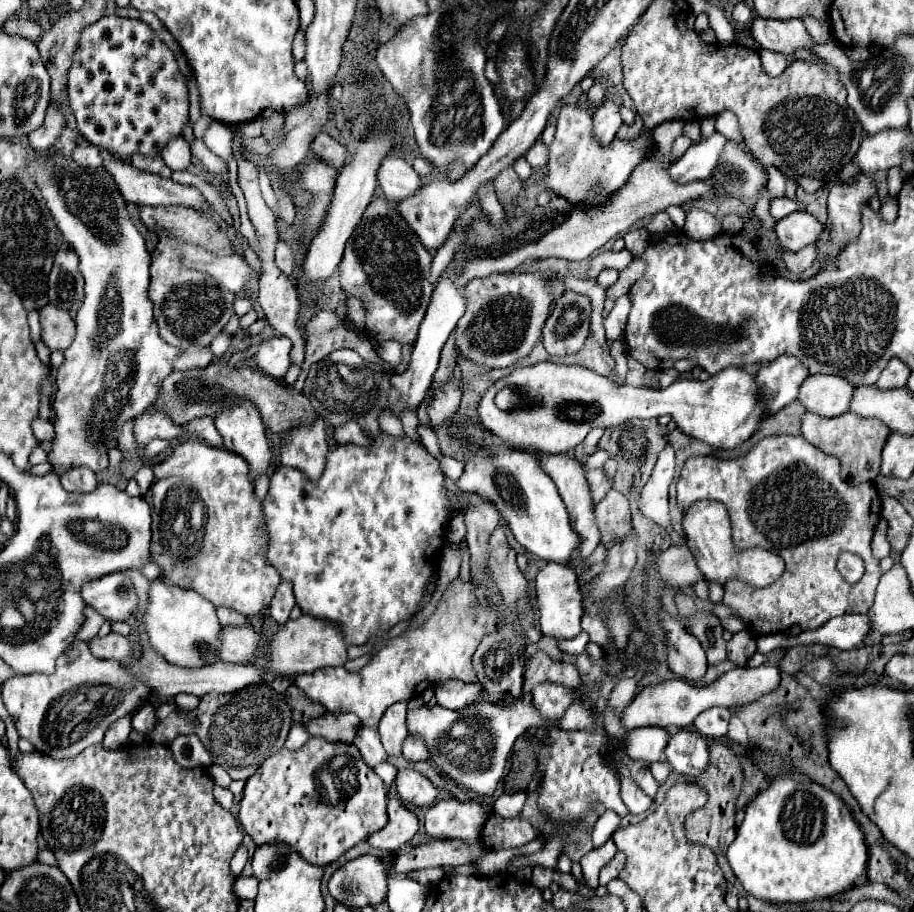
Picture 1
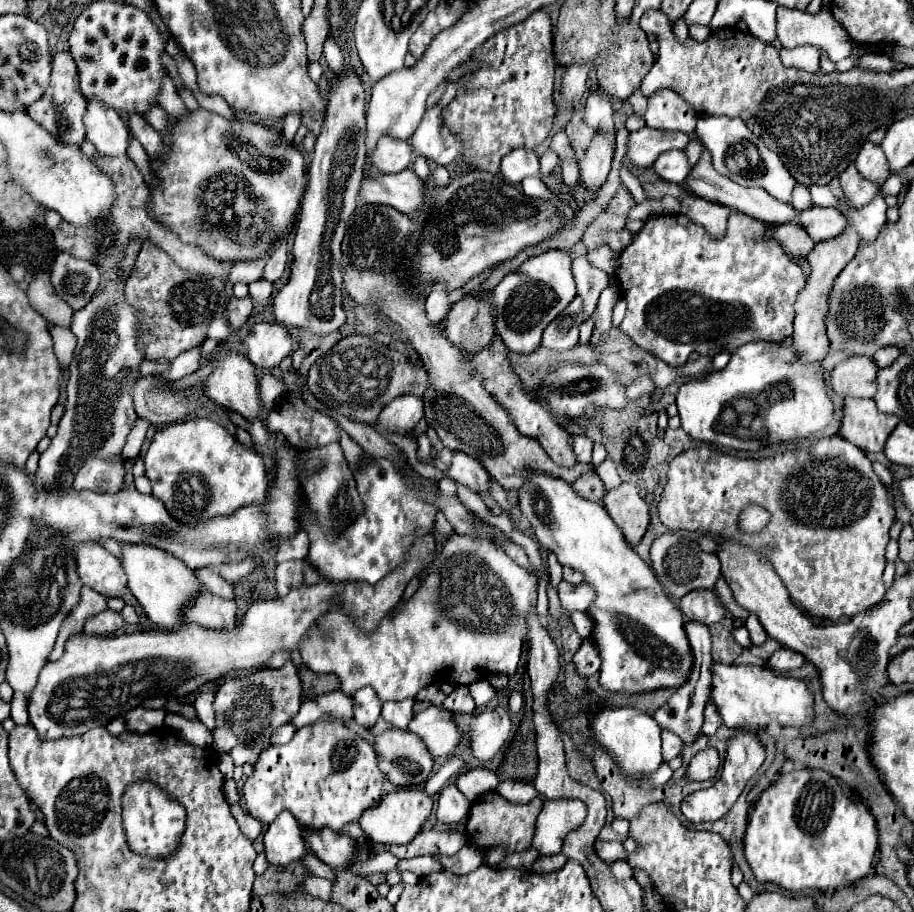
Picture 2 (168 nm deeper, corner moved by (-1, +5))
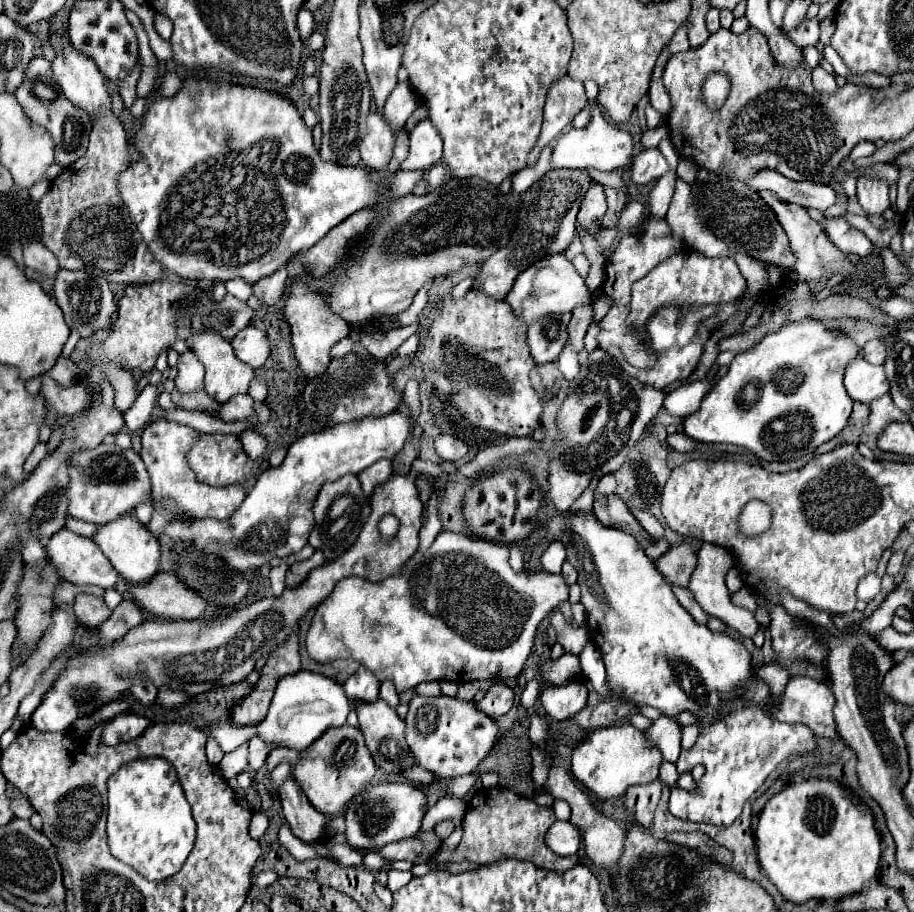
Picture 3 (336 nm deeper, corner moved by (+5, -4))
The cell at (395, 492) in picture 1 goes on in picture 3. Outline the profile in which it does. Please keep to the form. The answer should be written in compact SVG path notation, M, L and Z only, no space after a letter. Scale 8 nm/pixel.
M386 515L382 521L380 521L380 533L384 539L392 537L394 533L398 531L398 519L392 517L392 515Z

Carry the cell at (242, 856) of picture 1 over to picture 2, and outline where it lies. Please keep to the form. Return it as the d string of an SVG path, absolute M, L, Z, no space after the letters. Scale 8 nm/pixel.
M230 804L230 812L238 818L238 824L240 824L240 832L248 838L248 840L256 840L262 832L262 822L258 822L256 818L252 818L250 814L246 814L238 804Z

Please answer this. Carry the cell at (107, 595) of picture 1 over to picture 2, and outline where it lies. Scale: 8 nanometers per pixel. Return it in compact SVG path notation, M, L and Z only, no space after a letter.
M80 544L76 548L78 576L84 586L96 590L104 598L124 598L128 592L122 564L100 544Z

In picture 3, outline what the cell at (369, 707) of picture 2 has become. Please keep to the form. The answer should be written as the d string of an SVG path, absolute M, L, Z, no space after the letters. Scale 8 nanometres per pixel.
M360 667L346 683L344 683L344 691L350 699L350 703L358 701L358 699L376 699L378 697L378 677L366 669L366 667Z

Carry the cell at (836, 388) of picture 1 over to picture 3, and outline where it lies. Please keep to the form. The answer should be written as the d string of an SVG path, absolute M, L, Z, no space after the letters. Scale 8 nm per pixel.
M858 357L850 367L846 367L844 385L854 401L870 403L890 391L884 365L870 365L866 359Z

